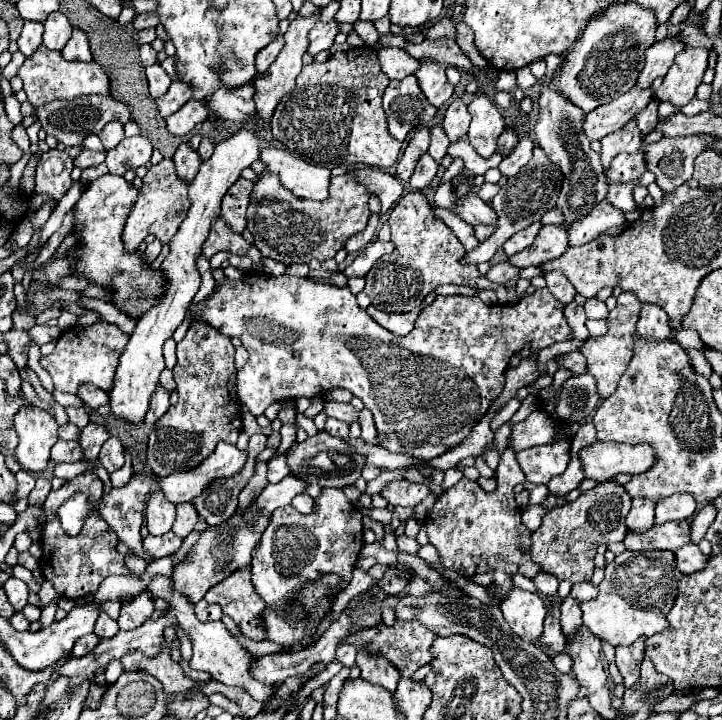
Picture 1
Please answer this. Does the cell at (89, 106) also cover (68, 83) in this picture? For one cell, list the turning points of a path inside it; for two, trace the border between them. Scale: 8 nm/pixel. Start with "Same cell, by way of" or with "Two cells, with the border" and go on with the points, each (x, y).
Two cells, with the border (36, 109), (49, 101), (54, 101), (56, 98), (71, 101), (71, 99), (81, 95), (110, 94)

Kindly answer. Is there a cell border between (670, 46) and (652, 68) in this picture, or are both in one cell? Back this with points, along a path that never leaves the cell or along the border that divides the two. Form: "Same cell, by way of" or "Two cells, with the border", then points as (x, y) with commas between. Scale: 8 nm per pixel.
Same cell, by way of (661, 59)

